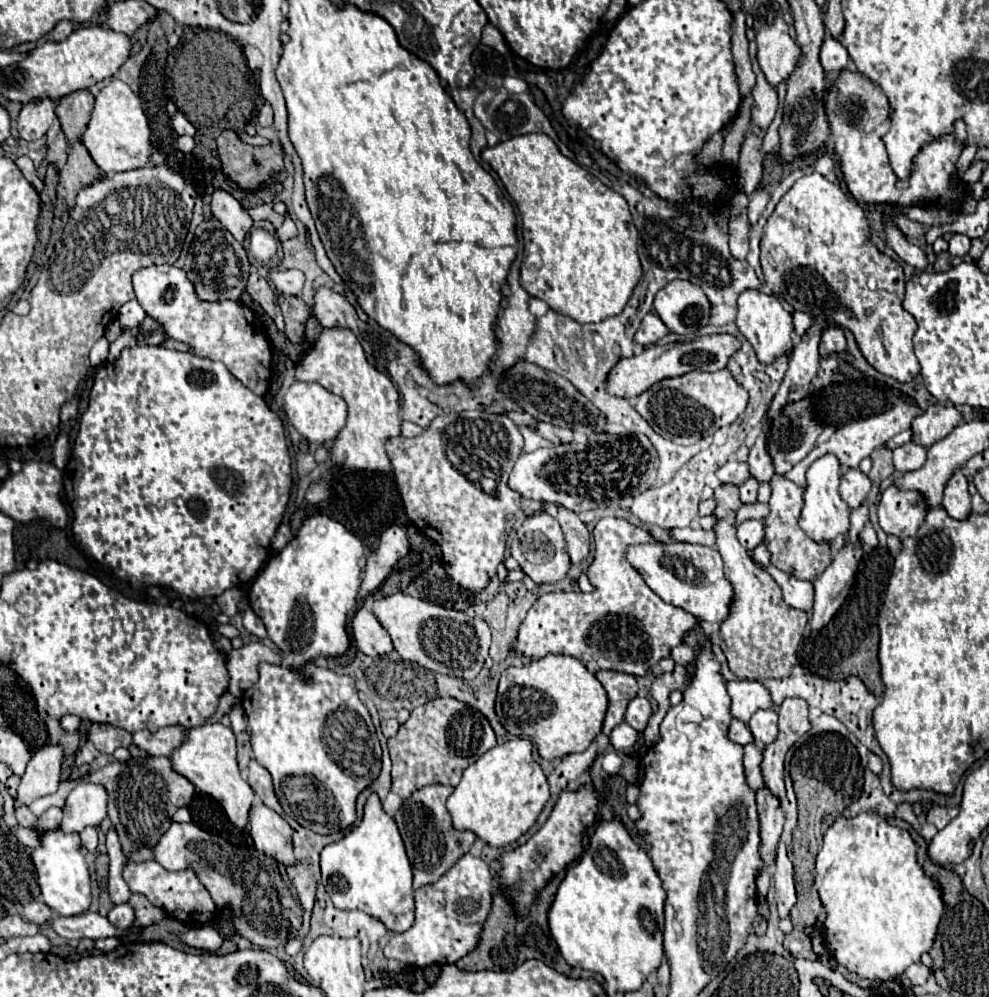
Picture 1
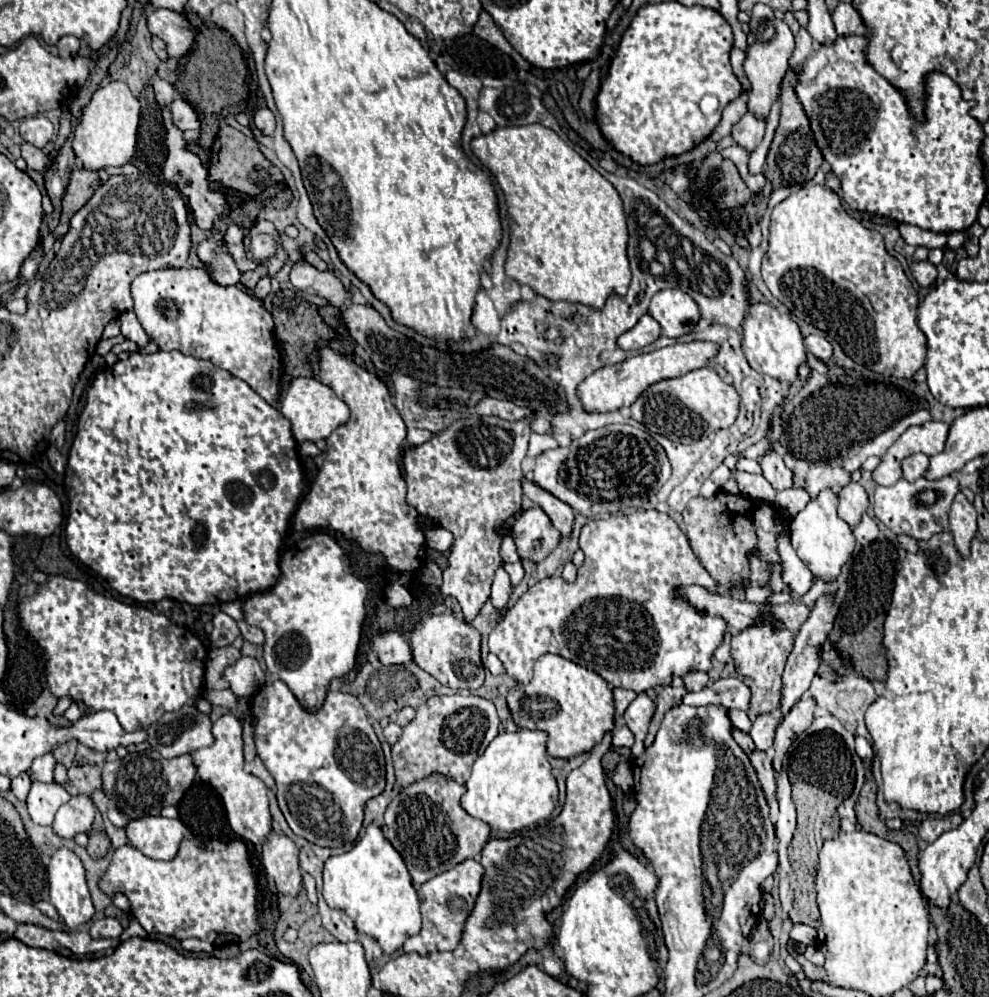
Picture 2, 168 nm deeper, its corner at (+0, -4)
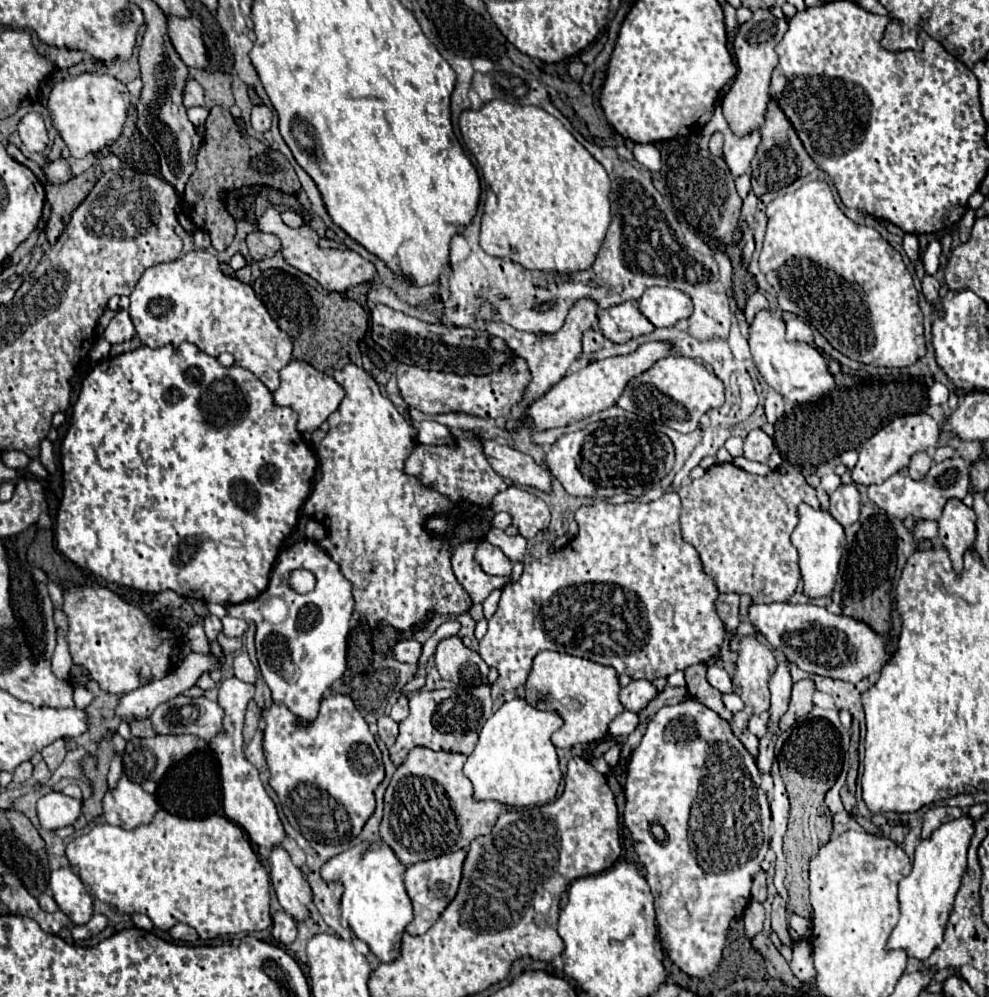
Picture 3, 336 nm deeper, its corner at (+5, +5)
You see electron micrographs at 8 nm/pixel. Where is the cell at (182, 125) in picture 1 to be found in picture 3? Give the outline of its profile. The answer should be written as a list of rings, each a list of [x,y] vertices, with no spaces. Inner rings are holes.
[[[189,79],[187,85],[185,85],[183,105],[185,105],[187,109],[191,109],[191,107],[199,107],[199,105],[205,105],[205,91],[203,91],[203,87],[201,87],[197,81],[193,81],[193,79]]]

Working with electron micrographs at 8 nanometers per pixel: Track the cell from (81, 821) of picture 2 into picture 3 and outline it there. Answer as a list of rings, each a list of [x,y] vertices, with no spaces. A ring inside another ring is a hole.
[[[49,793],[39,799],[37,815],[43,829],[61,829],[73,825],[81,815],[81,801],[73,797],[65,797],[61,793]]]

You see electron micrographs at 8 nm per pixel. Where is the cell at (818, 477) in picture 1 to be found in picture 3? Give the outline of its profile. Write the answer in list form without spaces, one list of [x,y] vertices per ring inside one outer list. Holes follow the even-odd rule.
[[[799,505],[799,523],[791,533],[791,543],[799,551],[799,569],[803,577],[803,593],[809,597],[827,597],[833,591],[839,561],[845,549],[843,527],[831,517],[829,511],[813,509],[811,505]]]

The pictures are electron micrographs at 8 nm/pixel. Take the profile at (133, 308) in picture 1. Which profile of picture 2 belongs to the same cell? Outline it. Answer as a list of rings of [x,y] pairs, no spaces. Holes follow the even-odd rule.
[[[124,312],[124,314],[120,316],[120,322],[122,322],[122,336],[124,336],[126,340],[136,342],[138,346],[146,346],[146,344],[150,342],[148,336],[146,336],[146,332],[144,332],[144,328],[142,328],[142,324],[138,322],[138,318],[136,318],[134,312]]]

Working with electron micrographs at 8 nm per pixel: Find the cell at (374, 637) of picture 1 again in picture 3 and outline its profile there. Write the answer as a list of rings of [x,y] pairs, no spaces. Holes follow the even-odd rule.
[[[401,639],[397,641],[389,653],[397,659],[397,661],[405,661],[405,663],[417,663],[419,655],[421,655],[421,643],[417,643],[415,639]]]

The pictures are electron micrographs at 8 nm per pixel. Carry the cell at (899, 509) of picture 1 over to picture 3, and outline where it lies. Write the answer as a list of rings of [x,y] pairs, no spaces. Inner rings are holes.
[[[953,457],[941,463],[935,463],[929,469],[927,477],[923,477],[923,481],[915,481],[907,473],[903,475],[897,473],[879,485],[871,485],[867,493],[869,493],[869,499],[879,509],[883,509],[889,517],[897,517],[901,521],[905,521],[907,517],[915,517],[917,521],[927,521],[927,519],[939,521],[945,501],[951,497],[963,499],[967,491],[969,491],[969,467],[961,457]]]

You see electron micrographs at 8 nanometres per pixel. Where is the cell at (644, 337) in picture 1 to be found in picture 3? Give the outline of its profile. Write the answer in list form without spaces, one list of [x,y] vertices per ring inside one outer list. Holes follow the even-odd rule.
[[[625,301],[617,307],[609,307],[599,313],[599,327],[603,337],[607,337],[613,343],[627,343],[631,337],[639,337],[645,333],[651,333],[655,327],[639,307],[631,301]]]

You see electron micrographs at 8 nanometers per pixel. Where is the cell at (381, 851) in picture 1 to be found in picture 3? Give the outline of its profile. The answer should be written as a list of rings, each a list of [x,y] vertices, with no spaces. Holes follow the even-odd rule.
[[[367,841],[331,857],[321,869],[323,881],[343,885],[341,915],[349,923],[351,931],[361,941],[365,941],[383,963],[389,963],[399,955],[401,935],[405,933],[405,927],[413,921],[413,907],[405,891],[403,873],[405,867],[395,857],[389,845],[371,845]]]

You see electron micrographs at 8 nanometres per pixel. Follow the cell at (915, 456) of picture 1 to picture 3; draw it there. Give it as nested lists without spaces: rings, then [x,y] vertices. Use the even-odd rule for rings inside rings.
[[[919,451],[911,457],[911,463],[907,467],[907,473],[913,477],[913,479],[923,479],[925,473],[929,471],[931,467],[931,457],[925,453],[925,451]]]

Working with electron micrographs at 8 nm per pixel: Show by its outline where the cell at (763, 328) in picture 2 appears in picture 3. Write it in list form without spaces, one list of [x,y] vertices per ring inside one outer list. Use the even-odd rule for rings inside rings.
[[[767,309],[757,311],[753,323],[749,325],[751,355],[753,355],[755,365],[761,371],[761,375],[775,391],[779,391],[783,397],[787,397],[795,403],[807,405],[811,401],[821,399],[825,393],[829,393],[835,387],[835,381],[833,381],[833,375],[829,373],[827,363],[821,357],[821,353],[807,343],[787,341],[785,331],[787,329],[785,329],[783,317],[779,317],[773,311],[767,311]]]

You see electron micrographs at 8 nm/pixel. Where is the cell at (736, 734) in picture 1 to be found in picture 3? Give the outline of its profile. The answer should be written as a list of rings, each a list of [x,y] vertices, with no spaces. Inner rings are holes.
[[[729,693],[729,695],[723,695],[723,703],[725,703],[725,707],[731,711],[731,713],[739,713],[739,711],[743,711],[743,701],[741,701],[741,697],[739,695],[735,695],[735,693]]]

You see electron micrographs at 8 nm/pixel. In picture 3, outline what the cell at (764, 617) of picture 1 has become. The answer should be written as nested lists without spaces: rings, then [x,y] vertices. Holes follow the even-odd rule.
[[[741,637],[737,671],[733,677],[735,693],[753,713],[769,709],[767,681],[777,669],[775,651],[755,637]]]

